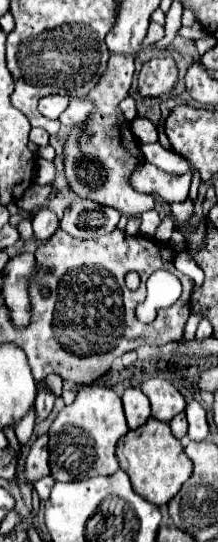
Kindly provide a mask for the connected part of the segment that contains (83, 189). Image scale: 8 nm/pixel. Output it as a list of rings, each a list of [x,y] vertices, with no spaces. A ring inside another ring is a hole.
[[[111,53],[105,73],[85,97],[87,101],[93,103],[93,109],[89,111],[83,123],[73,127],[73,131],[69,133],[63,145],[65,177],[69,181],[71,191],[83,199],[91,199],[97,203],[101,199],[103,205],[113,205],[119,213],[127,217],[137,217],[143,211],[149,211],[155,207],[153,195],[139,193],[129,185],[131,171],[135,171],[135,167],[143,163],[143,153],[139,151],[139,143],[127,119],[123,117],[123,111],[119,109],[119,103],[129,95],[133,71],[135,71],[133,57]],[[99,187],[103,189],[101,197],[99,197]]]

